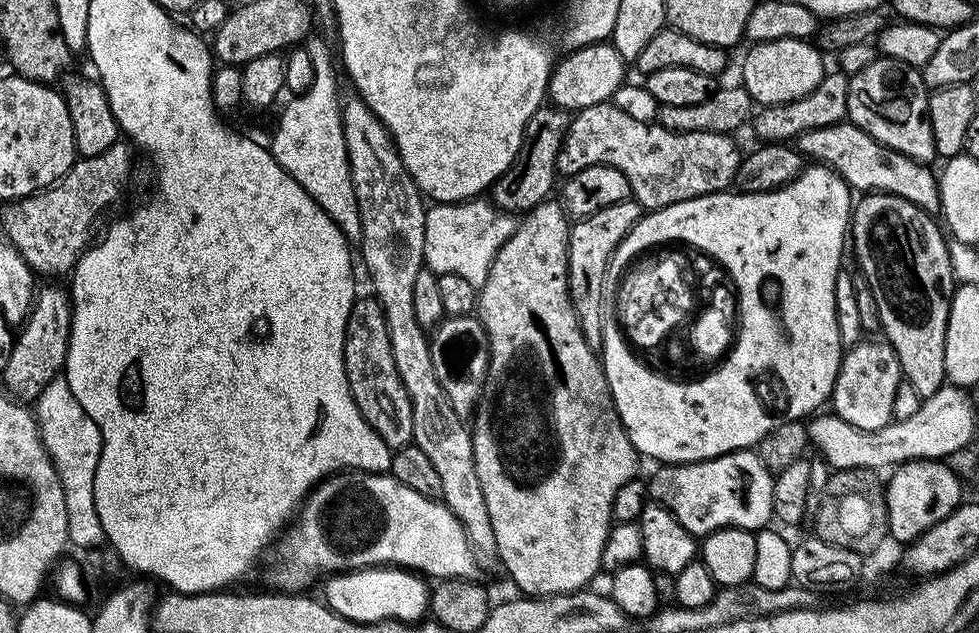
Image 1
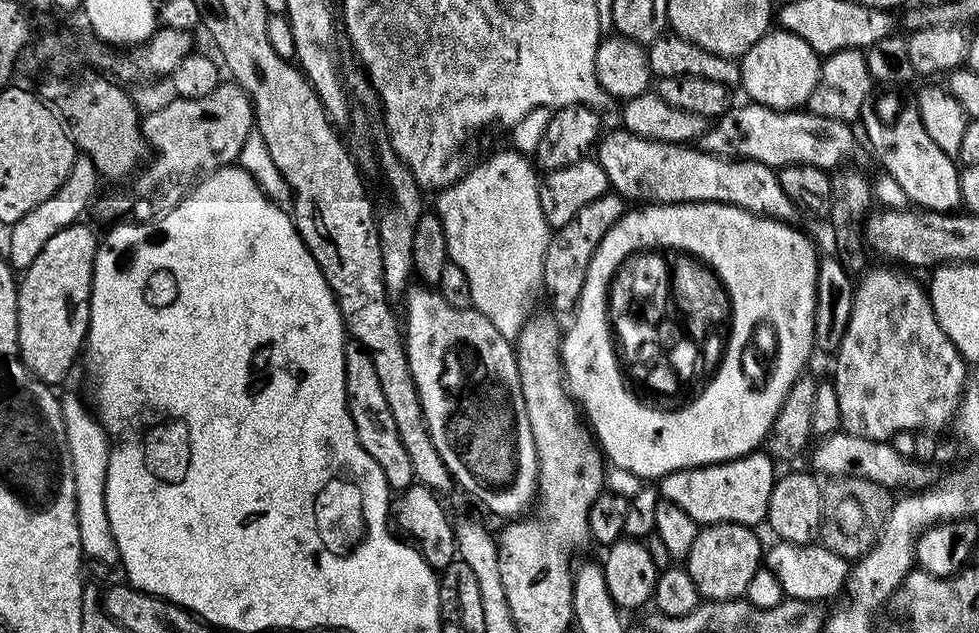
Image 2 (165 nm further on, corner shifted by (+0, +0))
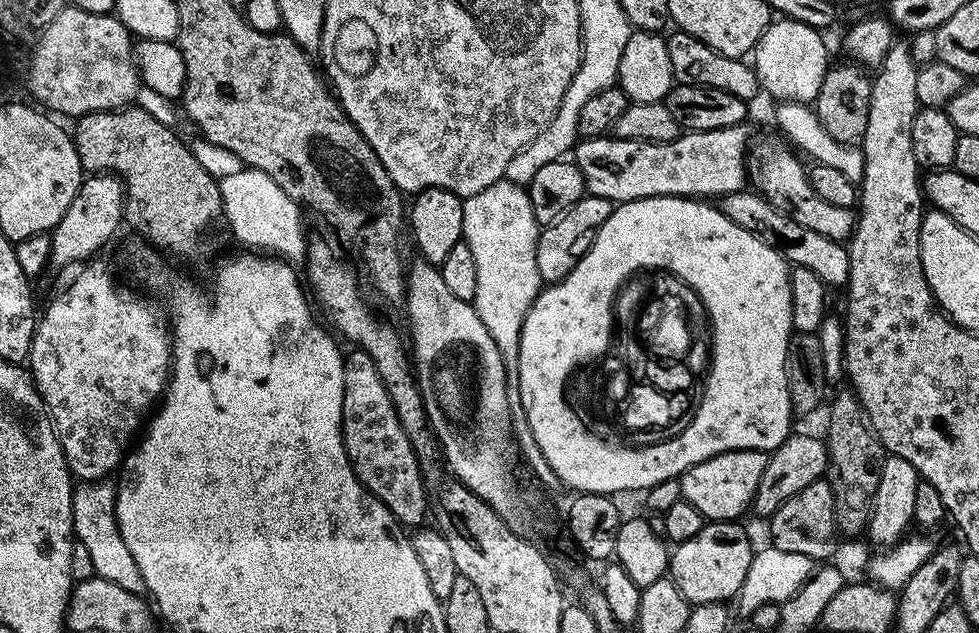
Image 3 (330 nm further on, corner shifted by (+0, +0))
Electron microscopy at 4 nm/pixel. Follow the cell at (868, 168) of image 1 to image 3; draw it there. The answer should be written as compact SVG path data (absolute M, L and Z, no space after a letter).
M747 123L738 126L726 126L726 130L706 130L705 132L684 132L676 137L676 139L666 142L665 144L655 144L654 142L642 142L641 140L618 140L611 135L594 136L584 138L577 143L574 149L574 162L578 166L578 170L584 179L584 187L591 195L598 198L610 198L613 202L627 202L629 200L645 200L646 198L654 198L655 196L683 196L685 198L712 198L708 196L716 196L722 198L731 192L741 191L746 184L746 153L749 151L748 144L748 127Z

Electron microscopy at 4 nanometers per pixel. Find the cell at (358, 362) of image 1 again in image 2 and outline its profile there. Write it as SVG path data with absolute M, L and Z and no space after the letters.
M345 343L344 365L348 409L356 427L358 442L362 442L366 454L370 454L370 458L374 458L374 462L382 466L382 474L386 474L389 489L403 490L410 487L414 482L410 457L398 438L398 426L394 426L394 417L390 415L390 406L386 402L386 394L382 394L382 385L378 382L378 374L374 371L370 354L360 344Z

